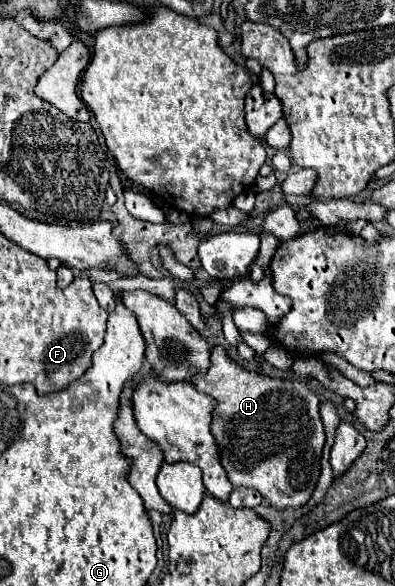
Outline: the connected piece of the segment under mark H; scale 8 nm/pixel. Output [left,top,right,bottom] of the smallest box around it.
[192,346,324,508]

